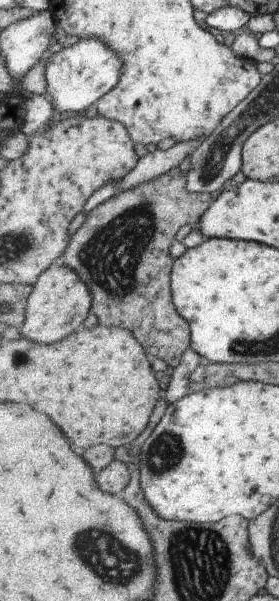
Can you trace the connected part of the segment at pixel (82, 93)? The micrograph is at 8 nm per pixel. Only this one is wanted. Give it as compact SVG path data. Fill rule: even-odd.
M97 37L79 38L76 43L52 54L44 66L46 67L44 76L47 93L53 98L54 108L59 112L84 111L88 106L95 104L108 92L111 92L122 79L123 71L126 71L123 55Z

